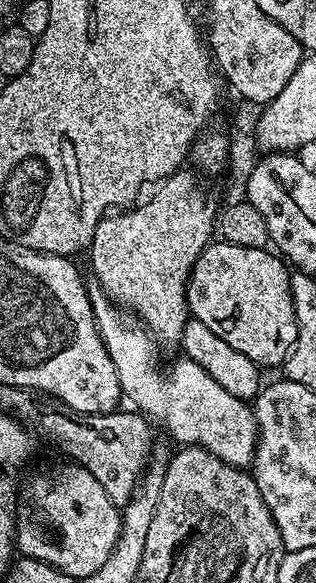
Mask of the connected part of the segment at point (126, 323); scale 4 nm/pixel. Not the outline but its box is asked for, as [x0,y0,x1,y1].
[88,283,257,469]

